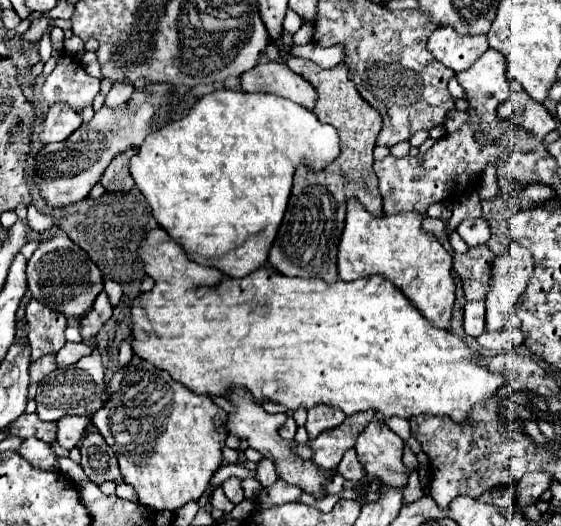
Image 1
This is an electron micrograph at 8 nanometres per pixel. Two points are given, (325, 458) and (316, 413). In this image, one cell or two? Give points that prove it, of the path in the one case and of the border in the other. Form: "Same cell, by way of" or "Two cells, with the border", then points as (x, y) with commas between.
Two cells, with the border (310, 439), (315, 438), (319, 433), (324, 433), (326, 430), (340, 426), (347, 415)

